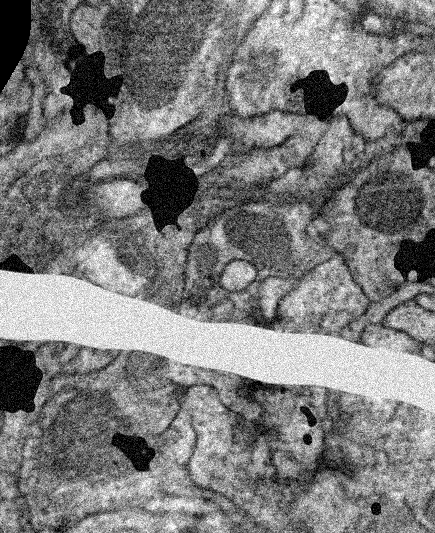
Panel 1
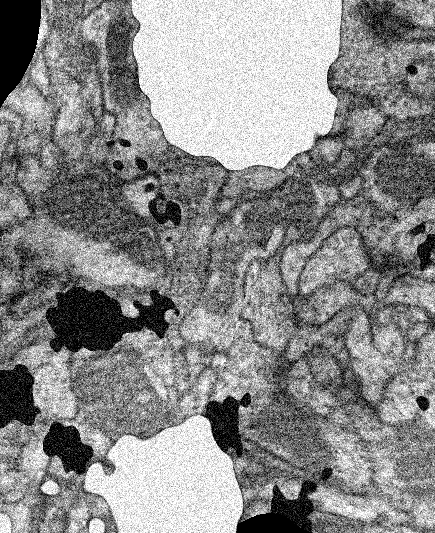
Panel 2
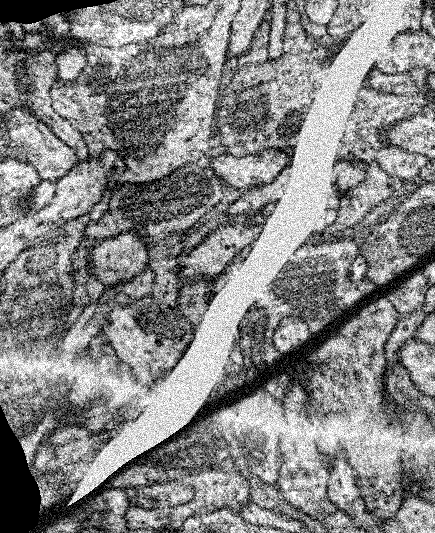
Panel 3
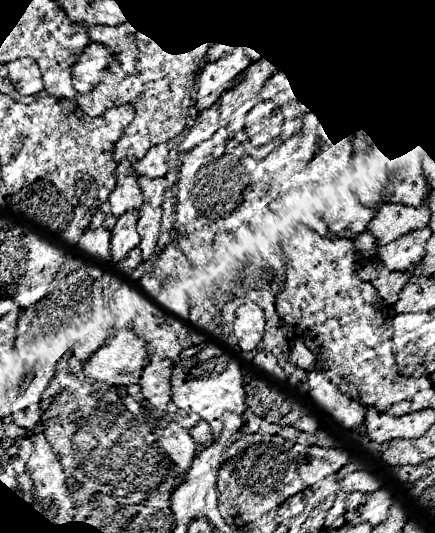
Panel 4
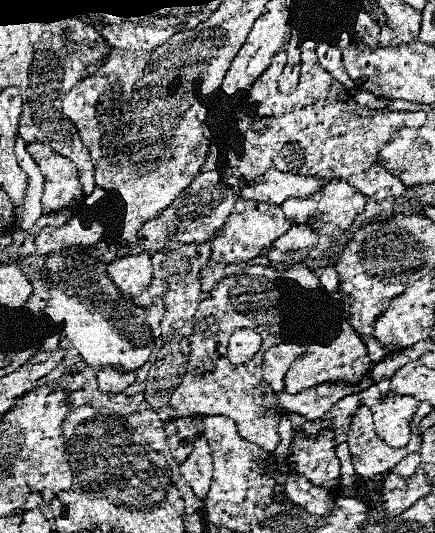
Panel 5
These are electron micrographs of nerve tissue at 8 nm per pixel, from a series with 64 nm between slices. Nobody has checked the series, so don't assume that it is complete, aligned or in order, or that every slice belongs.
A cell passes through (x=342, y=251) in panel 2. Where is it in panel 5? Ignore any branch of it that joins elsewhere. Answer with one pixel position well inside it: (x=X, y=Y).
(x=338, y=355)

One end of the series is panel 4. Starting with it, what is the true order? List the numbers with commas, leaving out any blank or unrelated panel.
4, 3, 1, 5, 2

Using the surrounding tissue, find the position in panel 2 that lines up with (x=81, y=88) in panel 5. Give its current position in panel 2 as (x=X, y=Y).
(x=98, y=12)

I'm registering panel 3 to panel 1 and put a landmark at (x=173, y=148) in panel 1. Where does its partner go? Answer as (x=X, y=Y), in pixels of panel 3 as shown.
(x=170, y=192)

